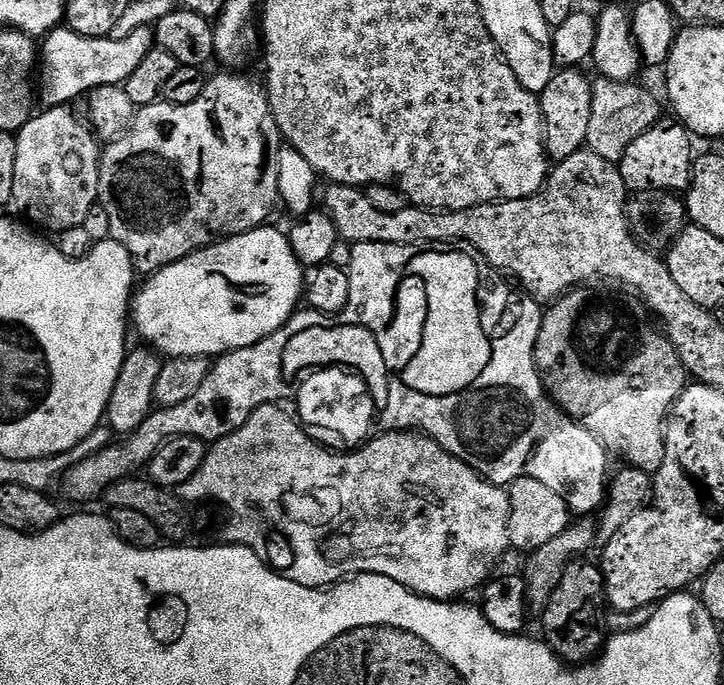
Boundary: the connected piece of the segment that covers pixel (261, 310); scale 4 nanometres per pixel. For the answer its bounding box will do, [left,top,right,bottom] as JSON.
[144,226,306,358]

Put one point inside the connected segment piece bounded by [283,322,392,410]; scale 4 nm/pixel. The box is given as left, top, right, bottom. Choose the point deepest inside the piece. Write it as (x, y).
(355, 343)

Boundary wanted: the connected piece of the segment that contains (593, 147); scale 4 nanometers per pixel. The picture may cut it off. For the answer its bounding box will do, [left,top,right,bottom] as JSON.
[587,80,660,162]

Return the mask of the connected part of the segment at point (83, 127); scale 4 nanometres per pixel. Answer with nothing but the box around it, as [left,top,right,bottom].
[10,106,102,234]

